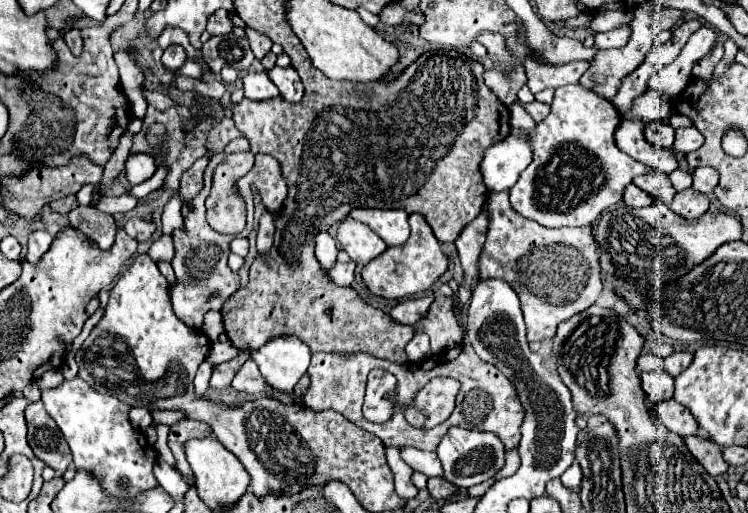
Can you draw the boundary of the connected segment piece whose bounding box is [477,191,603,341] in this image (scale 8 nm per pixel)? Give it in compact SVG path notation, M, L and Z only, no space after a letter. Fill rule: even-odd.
M509 191L491 195L489 213L491 223L477 263L477 281L493 277L507 281L521 299L521 309L527 323L527 339L543 341L545 337L553 337L561 321L591 307L603 291L597 243L591 229L547 229L537 221L525 219L511 209ZM493 231L499 233L493 237Z

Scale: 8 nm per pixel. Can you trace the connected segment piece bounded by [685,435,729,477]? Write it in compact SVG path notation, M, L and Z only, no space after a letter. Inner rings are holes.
M697 435L685 439L685 443L687 443L689 451L695 455L695 459L709 471L709 475L719 477L719 475L727 473L729 463L723 459L721 447L717 447L717 443L703 439L703 437L697 437Z

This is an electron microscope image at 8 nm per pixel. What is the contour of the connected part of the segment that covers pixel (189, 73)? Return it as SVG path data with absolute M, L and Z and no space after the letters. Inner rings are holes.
M187 60L184 63L183 67L181 67L177 71L177 73L180 75L187 76L187 77L199 79L203 74L203 70L202 70L202 67L198 61Z

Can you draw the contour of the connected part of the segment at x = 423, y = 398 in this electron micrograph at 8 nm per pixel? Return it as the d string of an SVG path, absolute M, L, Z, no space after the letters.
M451 377L431 379L413 400L413 406L404 409L409 424L417 428L431 429L447 419L455 407L455 395L459 383Z

